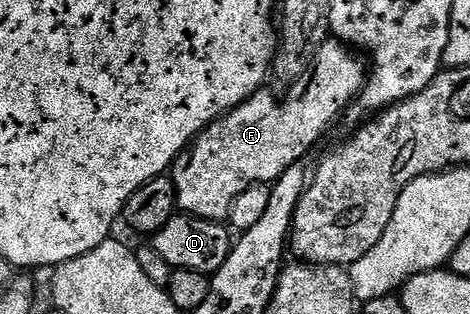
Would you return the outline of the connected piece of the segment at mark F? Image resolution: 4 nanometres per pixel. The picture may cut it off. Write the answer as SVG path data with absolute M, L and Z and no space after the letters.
M329 40L324 42L322 48L318 48L316 59L314 59L312 65L309 66L308 73L305 74L304 77L299 78L297 82L293 82L287 87L288 95L286 95L281 102L268 91L268 88L261 88L257 90L256 93L249 96L242 104L238 104L233 110L229 110L227 114L221 114L220 117L215 118L212 123L210 123L210 125L197 136L197 138L193 138L191 146L181 152L176 158L176 161L172 164L170 177L174 186L174 192L176 193L177 207L179 207L179 209L185 214L194 215L195 218L205 218L206 220L214 220L215 222L224 222L225 219L227 219L230 208L234 204L234 200L238 200L238 196L242 196L242 192L246 192L246 188L271 184L275 182L284 171L289 170L291 166L295 166L301 160L304 160L300 158L306 157L307 154L319 144L320 137L322 137L323 134L335 124L336 117L338 117L339 114L351 104L351 102L353 105L354 99L364 88L364 83L366 81L366 66L365 63L363 66L355 56L357 57L357 55L353 53L345 43L339 40Z

